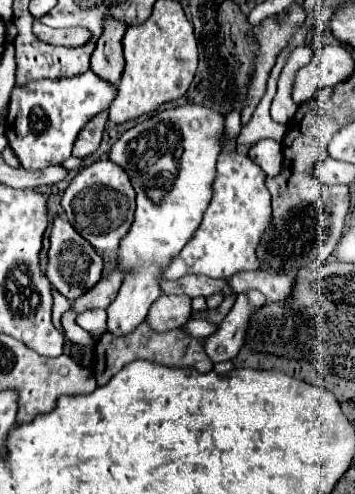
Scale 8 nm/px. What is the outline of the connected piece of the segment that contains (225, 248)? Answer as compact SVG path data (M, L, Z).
M221 152L216 163L216 177L212 183L212 201L204 213L204 219L200 227L196 229L194 237L182 247L182 251L164 267L164 277L168 279L180 279L188 273L206 275L212 279L230 279L238 271L254 271L260 267L258 259L258 247L262 243L262 235L266 233L266 227L270 227L270 193L266 189L266 173L248 157L238 154Z

